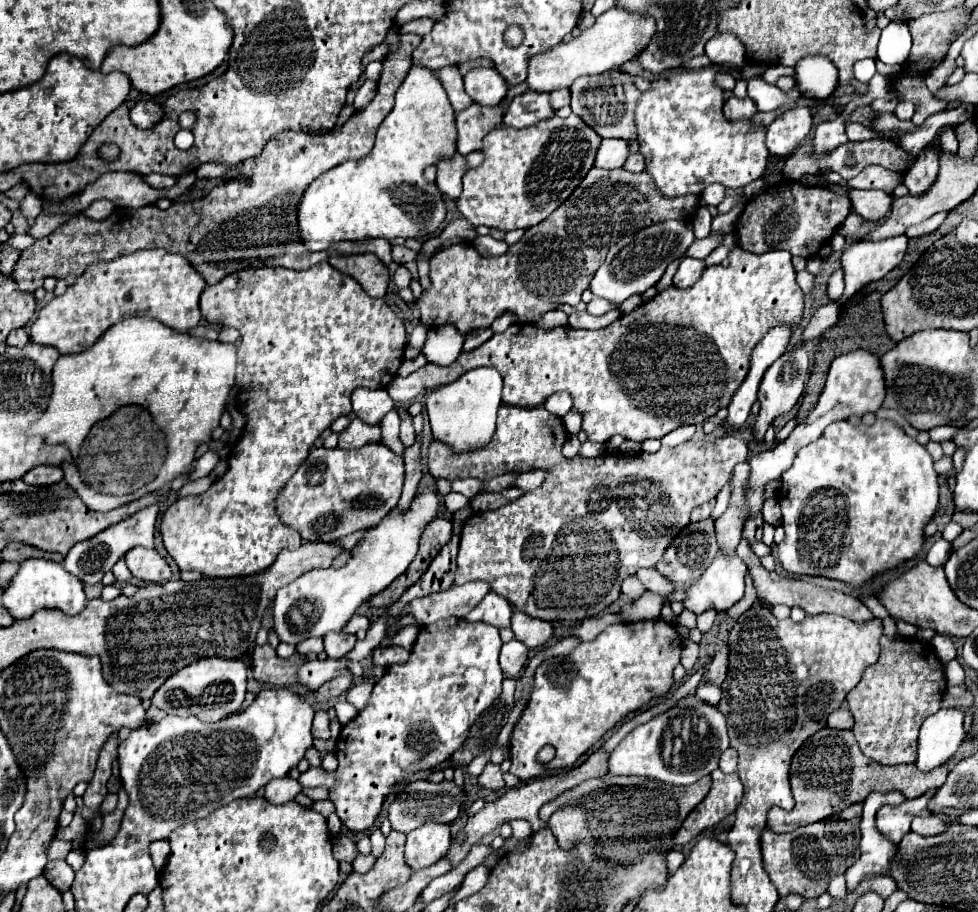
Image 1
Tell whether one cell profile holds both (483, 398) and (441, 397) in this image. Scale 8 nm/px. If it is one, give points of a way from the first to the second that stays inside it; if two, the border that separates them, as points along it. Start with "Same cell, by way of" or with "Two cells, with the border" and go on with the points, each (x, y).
Same cell, by way of (475, 396)

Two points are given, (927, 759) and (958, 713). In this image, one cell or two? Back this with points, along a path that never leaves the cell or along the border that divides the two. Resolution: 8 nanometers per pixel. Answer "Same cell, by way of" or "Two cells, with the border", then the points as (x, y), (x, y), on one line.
Same cell, by way of (942, 736)

